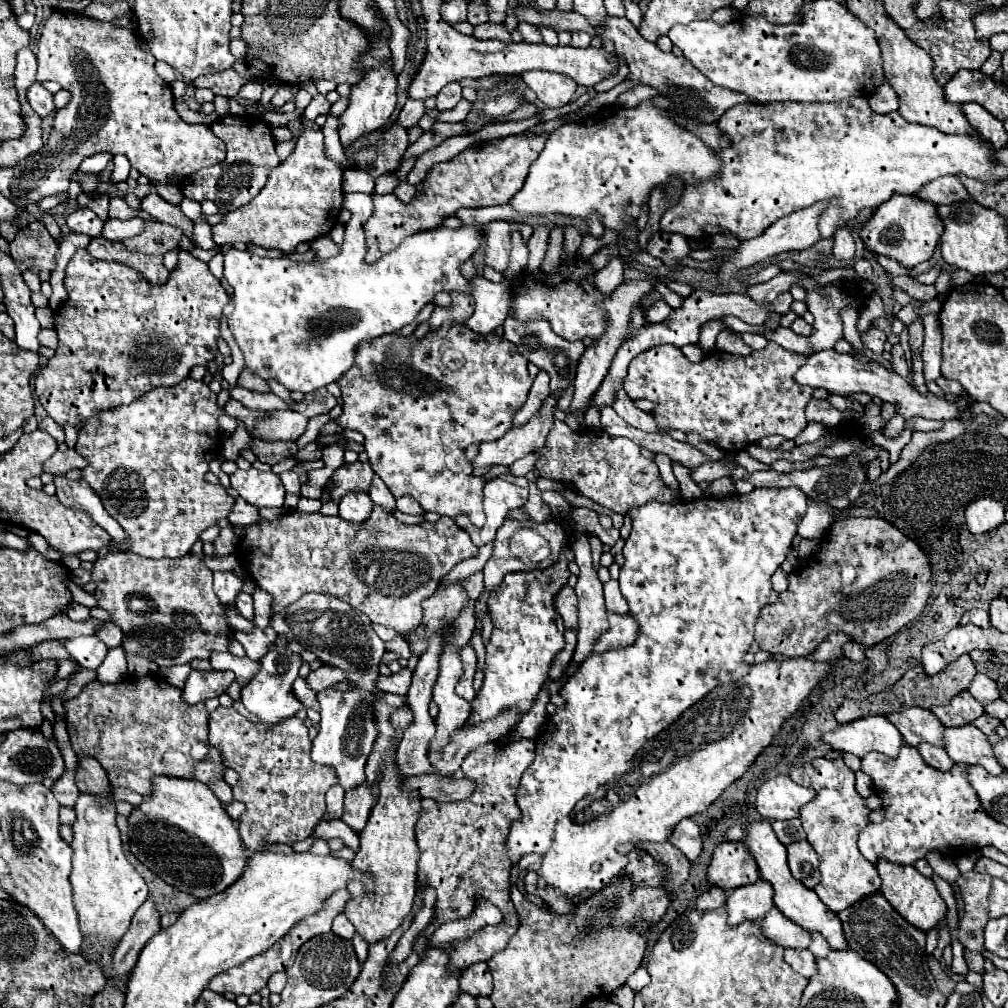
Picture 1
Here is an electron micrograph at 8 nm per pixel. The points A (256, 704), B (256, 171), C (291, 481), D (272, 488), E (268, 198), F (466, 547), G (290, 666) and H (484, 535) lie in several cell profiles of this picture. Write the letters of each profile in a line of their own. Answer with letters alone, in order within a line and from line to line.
A G
B
C
D
E
F
H

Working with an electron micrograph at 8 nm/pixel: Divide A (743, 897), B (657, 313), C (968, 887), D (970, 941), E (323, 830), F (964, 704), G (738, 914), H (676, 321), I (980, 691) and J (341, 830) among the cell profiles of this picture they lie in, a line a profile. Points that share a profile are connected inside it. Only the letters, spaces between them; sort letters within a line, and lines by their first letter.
A G
B
C D
E J
F
H
I

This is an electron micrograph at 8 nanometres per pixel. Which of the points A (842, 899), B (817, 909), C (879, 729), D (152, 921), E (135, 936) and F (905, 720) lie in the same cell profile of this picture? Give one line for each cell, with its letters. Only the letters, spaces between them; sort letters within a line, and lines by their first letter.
A
B
C
D E
F

